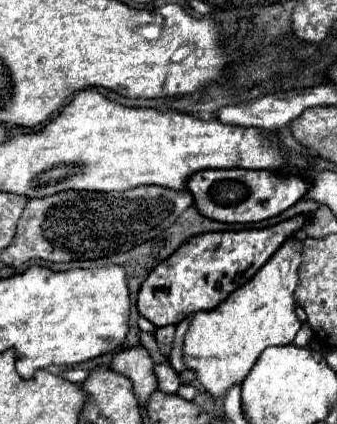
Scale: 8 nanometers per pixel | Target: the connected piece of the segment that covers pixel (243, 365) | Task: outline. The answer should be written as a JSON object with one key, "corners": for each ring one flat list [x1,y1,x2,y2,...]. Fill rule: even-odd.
{"corners":[[289,238,247,284,217,308,193,316,183,342,183,364,195,372,199,384,213,398,225,398,229,388,241,384,265,348,287,346,297,336,301,322,295,314,293,290,299,264,301,244,297,238]]}

